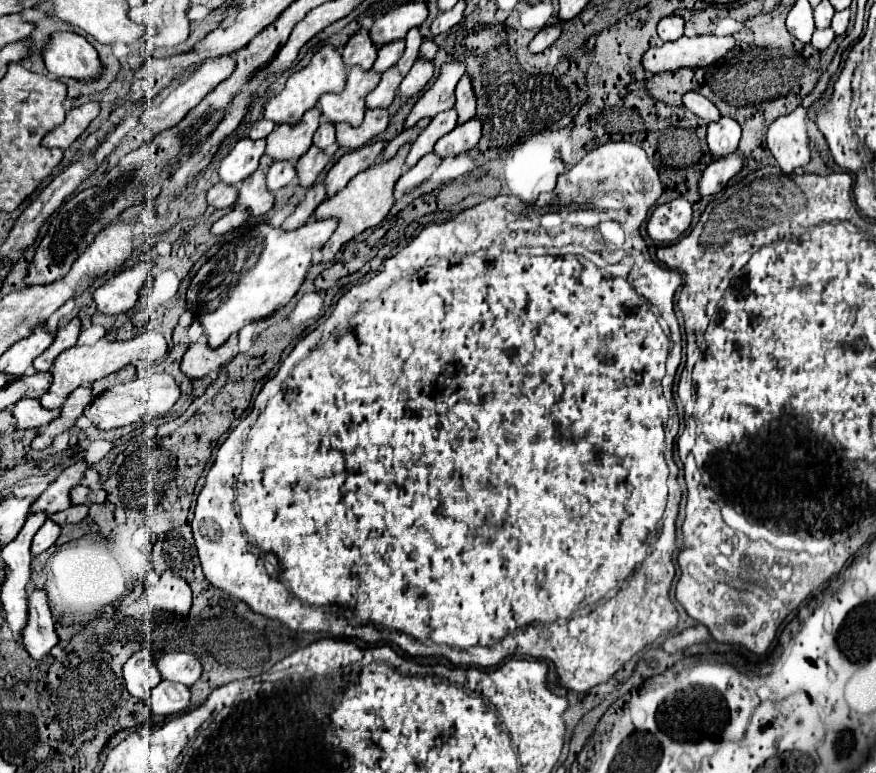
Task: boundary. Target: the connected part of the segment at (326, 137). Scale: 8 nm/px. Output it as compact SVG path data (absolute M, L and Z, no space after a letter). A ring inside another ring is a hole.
M322 119L320 121L320 127L318 127L316 135L314 135L314 145L320 147L320 149L326 149L334 141L336 141L336 129L334 129L334 125L330 125L330 121Z

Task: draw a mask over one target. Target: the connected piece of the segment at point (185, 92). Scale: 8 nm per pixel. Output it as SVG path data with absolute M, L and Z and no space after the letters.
M222 55L222 57L214 57L214 59L204 61L190 77L186 77L186 81L182 81L176 89L172 89L172 91L164 97L162 103L156 105L154 101L150 101L150 103L146 105L146 109L144 109L144 113L140 115L138 125L150 129L154 135L158 135L158 133L170 129L170 125L176 125L176 121L182 121L182 117L186 117L186 113L188 113L190 109L194 109L194 105L198 105L198 101L202 101L202 97L206 97L206 93L210 93L216 85L220 85L222 81L226 81L226 79L232 75L234 67L236 67L236 63L234 63L232 55Z

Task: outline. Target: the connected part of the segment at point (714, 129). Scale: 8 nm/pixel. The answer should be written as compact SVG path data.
M720 117L708 125L708 147L716 157L726 157L736 151L740 141L740 125L732 117Z

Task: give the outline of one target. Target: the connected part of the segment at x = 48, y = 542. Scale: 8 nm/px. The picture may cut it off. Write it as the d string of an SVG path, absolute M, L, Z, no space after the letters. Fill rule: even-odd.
M46 519L46 523L38 529L38 533L32 539L32 547L30 547L32 555L40 555L48 547L52 547L56 543L58 535L60 535L60 527L52 519Z

